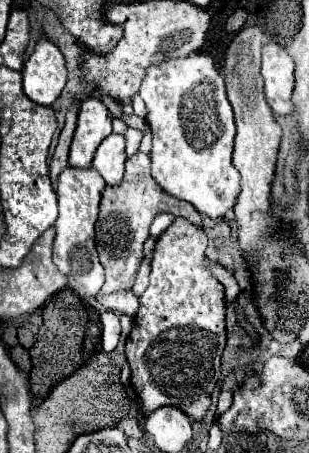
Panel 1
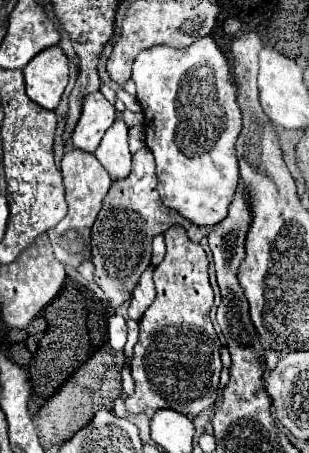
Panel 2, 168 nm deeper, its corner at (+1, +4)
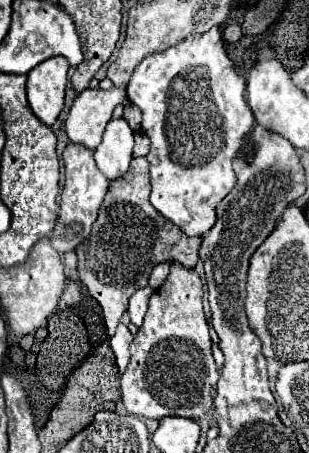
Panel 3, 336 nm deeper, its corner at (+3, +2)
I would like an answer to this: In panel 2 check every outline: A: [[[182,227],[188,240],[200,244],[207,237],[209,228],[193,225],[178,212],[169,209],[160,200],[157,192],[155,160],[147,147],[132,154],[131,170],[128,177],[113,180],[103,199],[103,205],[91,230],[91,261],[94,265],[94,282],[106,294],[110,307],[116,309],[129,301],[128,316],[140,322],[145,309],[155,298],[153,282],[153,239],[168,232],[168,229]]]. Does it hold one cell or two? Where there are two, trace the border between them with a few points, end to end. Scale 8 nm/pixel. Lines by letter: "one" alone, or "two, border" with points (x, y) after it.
A: two, border (150, 266), (139, 276), (131, 290), (129, 300)

